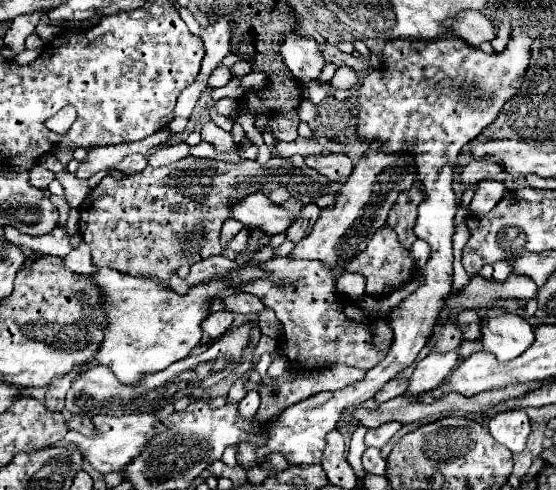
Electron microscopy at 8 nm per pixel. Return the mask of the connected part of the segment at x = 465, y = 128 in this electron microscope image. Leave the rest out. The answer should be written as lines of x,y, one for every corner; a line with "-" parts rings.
518,23
518,27
512,31
512,41
508,43
508,47
504,49
504,53
494,53
494,55
486,55
480,49
466,45
466,43
458,43
458,39
450,39
444,37
440,41
388,41
382,49
382,69
380,71
372,71
366,75
366,79
360,85
360,95
358,95
358,115
360,115
360,123
358,123
358,133
364,135
366,139
380,139
384,143
384,151
388,153
398,153
398,151
410,151
416,157
416,165
418,165
418,179
422,183
426,183
426,197
424,201
418,205
418,219
414,225
414,233
416,237
424,239
430,243
432,247
432,257
428,261
428,265
424,267
424,277
426,283
422,287
418,287
412,295
408,295
396,309
392,309
392,331
394,331
394,343
390,347
388,357
366,371
364,379
338,389
338,391
322,391
312,395
310,399
304,399
292,407
288,407
272,425
270,425
270,441
258,451
258,455
268,455
270,451
280,451
288,457
290,465
314,465
322,461
322,453
324,453
324,445
326,445
326,433
332,431
336,427
336,423
342,419
344,413
352,411
356,405
368,401
374,397
374,393
378,393
378,389
396,377
398,371
406,369
416,355
420,353
420,349
426,345
430,331
432,331
432,321
438,317
440,309
442,309
442,299
452,291
452,231
454,231
454,213
456,213
456,195
452,189
452,177
456,171
456,159
460,155
460,149
472,141
474,137
480,135
480,131
492,123
496,119
496,115
500,113
504,101
508,101
510,97
514,97
518,93
518,83
528,67
528,59
530,59
530,41
528,35
522,31
522,23

